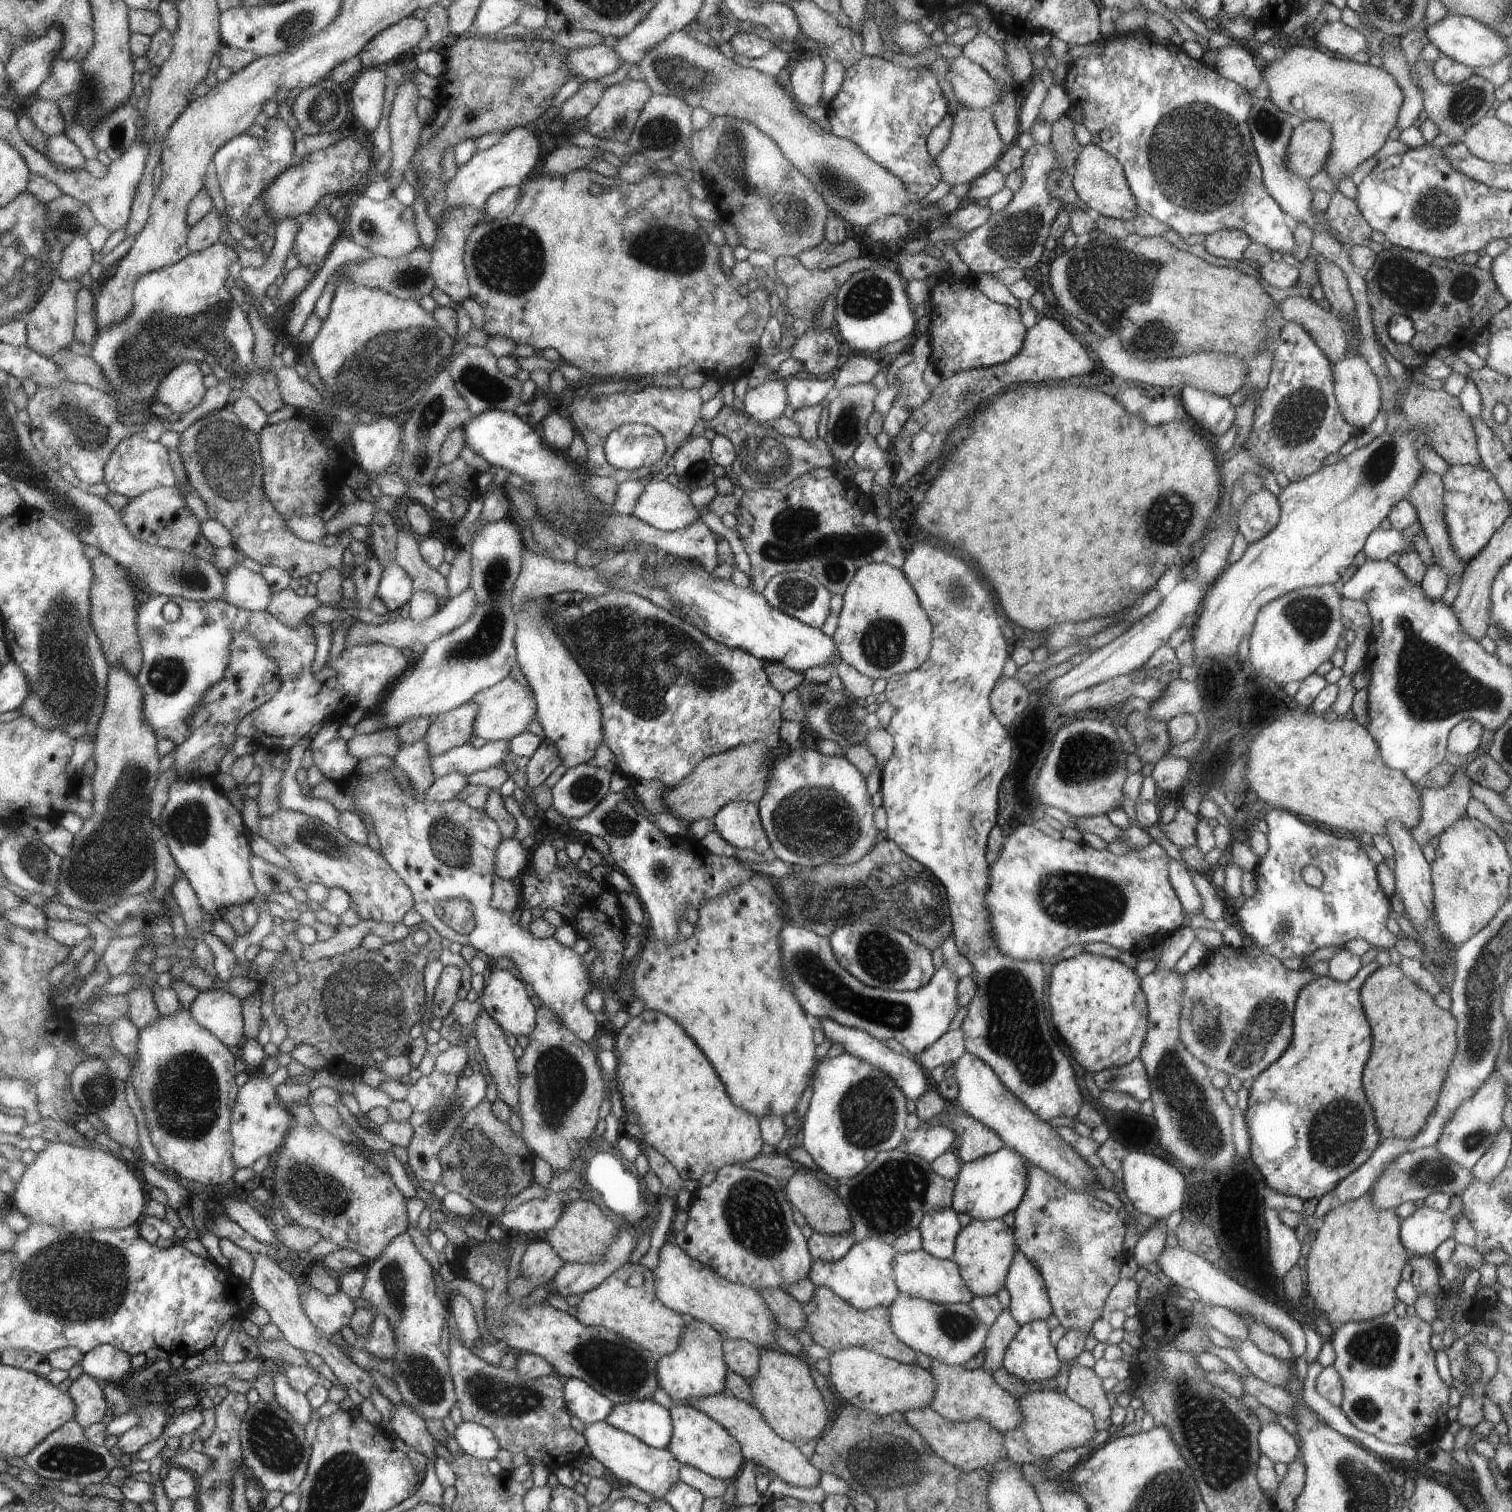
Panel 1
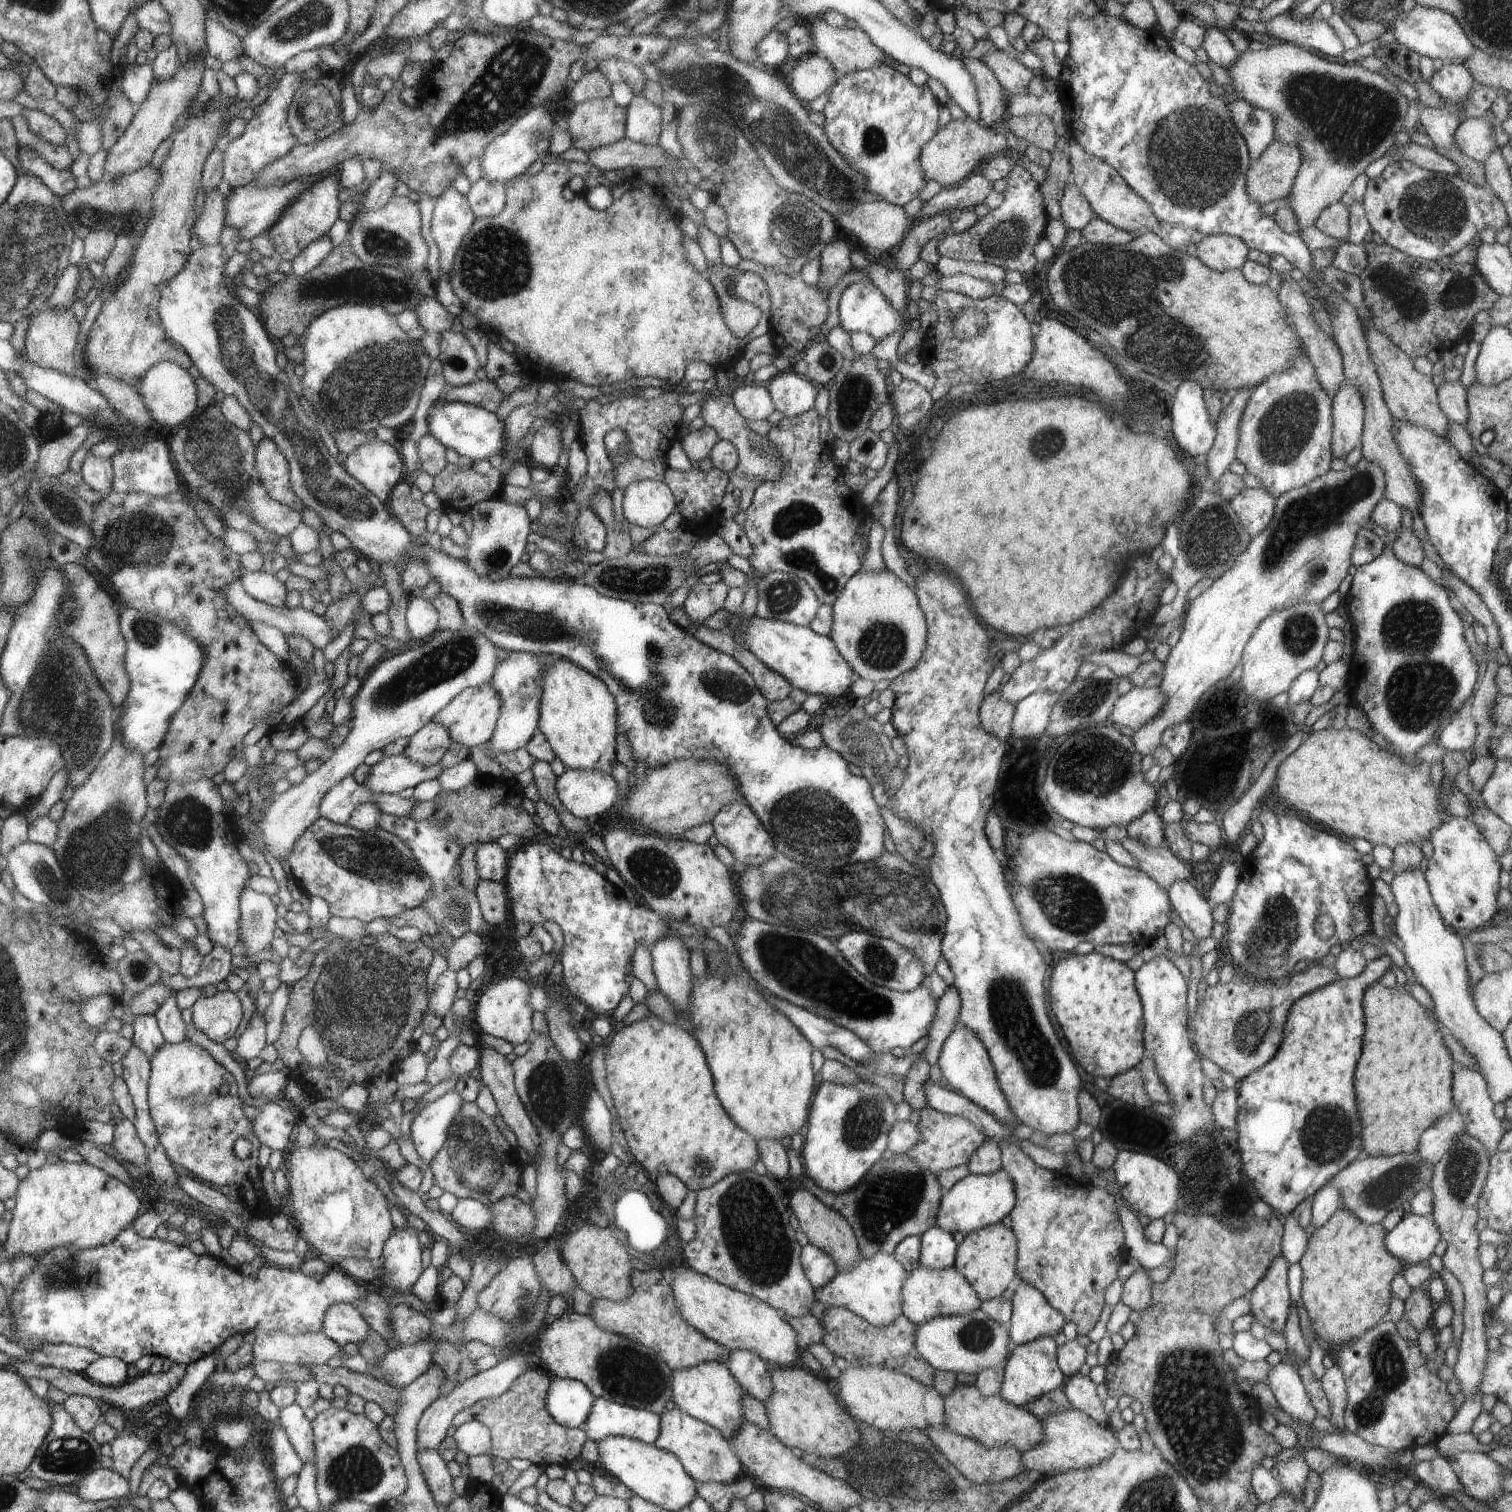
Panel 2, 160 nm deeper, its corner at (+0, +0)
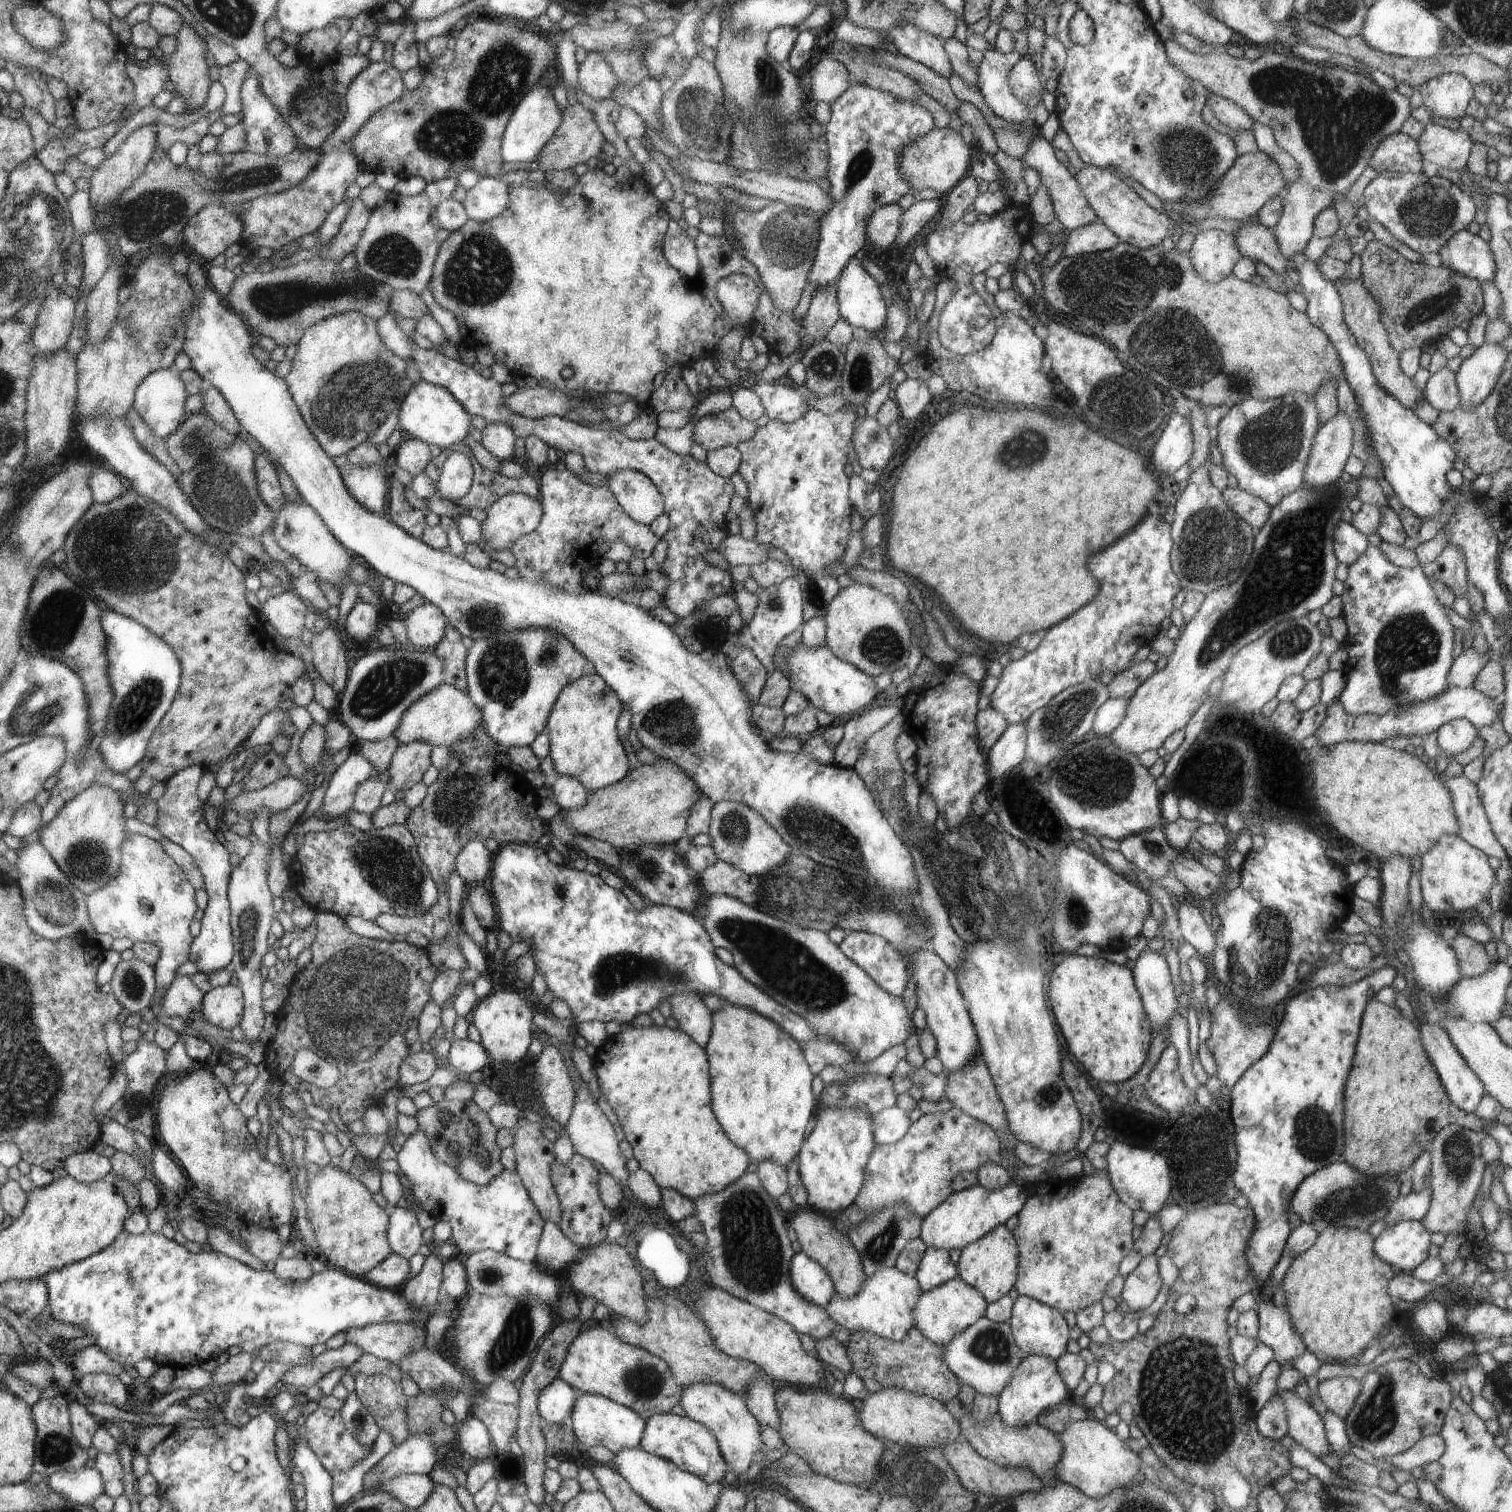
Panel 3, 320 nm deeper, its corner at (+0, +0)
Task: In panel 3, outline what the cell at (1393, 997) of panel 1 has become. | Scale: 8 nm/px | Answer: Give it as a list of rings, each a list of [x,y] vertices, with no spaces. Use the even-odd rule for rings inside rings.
[[[1375,998],[1372,999],[1364,1009],[1364,1014],[1361,1018],[1361,1027],[1359,1030],[1358,1044],[1356,1044],[1356,1056],[1350,1068],[1350,1076],[1346,1082],[1346,1090],[1344,1090],[1344,1148],[1341,1160],[1346,1164],[1355,1168],[1359,1173],[1366,1176],[1381,1177],[1391,1175],[1406,1180],[1409,1177],[1411,1164],[1426,1150],[1430,1149],[1431,1142],[1435,1139],[1439,1130],[1442,1130],[1446,1125],[1459,1124],[1461,1127],[1466,1127],[1475,1131],[1483,1130],[1483,1126],[1494,1120],[1480,1120],[1476,1115],[1470,1114],[1461,1108],[1458,1108],[1446,1092],[1445,1086],[1442,1084],[1430,1057],[1424,1050],[1422,1041],[1420,1040],[1419,1028],[1416,1028],[1410,1020],[1404,1019],[1396,1006],[1387,1006],[1378,1002]]]

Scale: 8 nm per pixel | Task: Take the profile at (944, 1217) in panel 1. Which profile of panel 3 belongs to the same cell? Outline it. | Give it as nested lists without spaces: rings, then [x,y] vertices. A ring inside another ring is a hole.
[[[931,1248],[925,1250],[915,1274],[922,1292],[932,1290],[956,1276],[957,1266],[951,1262],[948,1251]]]

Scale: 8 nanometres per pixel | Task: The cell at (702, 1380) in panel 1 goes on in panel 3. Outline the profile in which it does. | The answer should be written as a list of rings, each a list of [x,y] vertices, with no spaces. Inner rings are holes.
[[[697,1383],[684,1387],[683,1394],[680,1404],[687,1417],[713,1431],[726,1464],[737,1476],[742,1476],[753,1462],[764,1456],[767,1448],[763,1442],[762,1426],[752,1416],[741,1395],[714,1383]]]

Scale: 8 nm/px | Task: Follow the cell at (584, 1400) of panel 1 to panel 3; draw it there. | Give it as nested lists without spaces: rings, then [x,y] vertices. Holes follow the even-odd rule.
[[[556,1377],[538,1397],[538,1414],[548,1423],[562,1425],[572,1417],[577,1398],[573,1386]]]

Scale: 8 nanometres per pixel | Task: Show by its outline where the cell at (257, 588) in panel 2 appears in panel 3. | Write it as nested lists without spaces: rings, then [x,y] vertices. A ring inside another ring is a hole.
[[[287,589],[277,596],[268,597],[262,605],[259,614],[267,623],[268,628],[273,632],[280,634],[284,638],[301,638],[302,632],[304,632],[304,624],[306,624],[306,612],[308,610],[308,604],[301,598],[298,598],[294,592]]]

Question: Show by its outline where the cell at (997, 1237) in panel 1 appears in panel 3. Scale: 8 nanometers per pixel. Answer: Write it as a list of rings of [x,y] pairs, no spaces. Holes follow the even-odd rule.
[[[1004,1224],[961,1250],[956,1278],[978,1290],[987,1303],[993,1303],[1008,1295],[1008,1292],[1015,1287],[1018,1265],[1019,1250],[1015,1236]]]

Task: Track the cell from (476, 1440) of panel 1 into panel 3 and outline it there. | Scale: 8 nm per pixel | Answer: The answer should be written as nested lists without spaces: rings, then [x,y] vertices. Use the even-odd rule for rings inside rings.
[[[472,1414],[457,1425],[457,1444],[463,1454],[470,1455],[476,1463],[492,1458],[494,1453],[488,1427]]]

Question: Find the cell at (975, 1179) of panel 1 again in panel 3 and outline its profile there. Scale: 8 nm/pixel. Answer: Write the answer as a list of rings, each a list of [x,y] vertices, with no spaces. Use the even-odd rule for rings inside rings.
[[[1013,1182],[995,1191],[980,1184],[963,1191],[953,1191],[940,1206],[924,1218],[919,1238],[931,1249],[944,1249],[948,1252],[965,1249],[997,1226],[1004,1225],[1012,1216],[1016,1216],[1026,1202],[1028,1191],[1025,1186]]]

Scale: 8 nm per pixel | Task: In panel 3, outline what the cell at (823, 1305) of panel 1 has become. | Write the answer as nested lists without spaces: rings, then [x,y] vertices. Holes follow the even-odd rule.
[[[914,1326],[900,1342],[872,1335],[867,1331],[850,1333],[847,1353],[852,1361],[853,1370],[864,1381],[870,1393],[880,1393],[885,1388],[897,1388],[919,1395],[926,1395],[948,1404],[956,1400],[961,1382],[946,1366],[943,1348],[928,1340]]]

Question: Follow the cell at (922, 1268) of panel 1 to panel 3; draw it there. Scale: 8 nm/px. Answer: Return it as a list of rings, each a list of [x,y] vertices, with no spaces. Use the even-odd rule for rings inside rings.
[[[954,1278],[921,1293],[914,1310],[916,1328],[934,1344],[945,1347],[957,1334],[985,1316],[986,1299],[973,1286]]]

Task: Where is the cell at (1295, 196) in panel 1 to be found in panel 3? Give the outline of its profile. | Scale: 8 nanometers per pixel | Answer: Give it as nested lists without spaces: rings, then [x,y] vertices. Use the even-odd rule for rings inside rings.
[[[1208,93],[1205,106],[1208,105],[1216,118],[1226,126],[1229,126],[1233,132],[1242,129],[1249,130],[1253,125],[1253,118],[1250,118],[1244,109],[1241,109],[1235,102],[1224,98],[1223,96]]]

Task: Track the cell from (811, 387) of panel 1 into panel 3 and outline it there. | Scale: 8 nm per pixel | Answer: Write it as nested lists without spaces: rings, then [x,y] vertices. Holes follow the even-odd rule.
[[[783,380],[771,383],[753,381],[752,389],[761,397],[765,405],[765,414],[770,421],[793,423],[810,410],[807,401],[791,388],[793,385]]]

